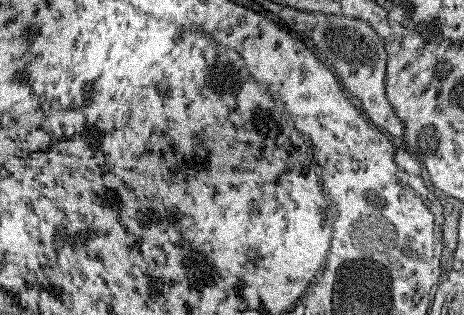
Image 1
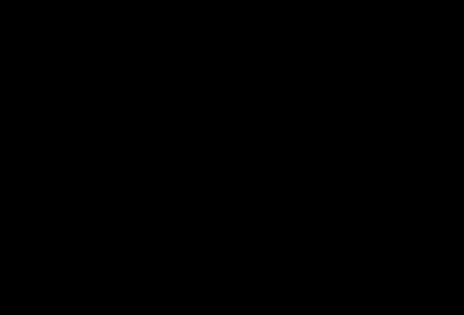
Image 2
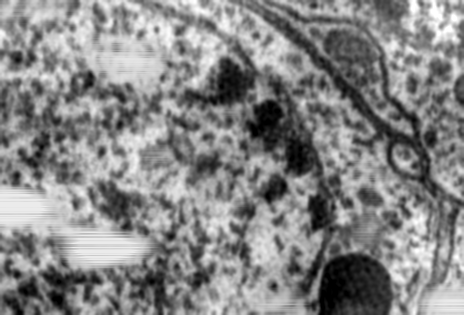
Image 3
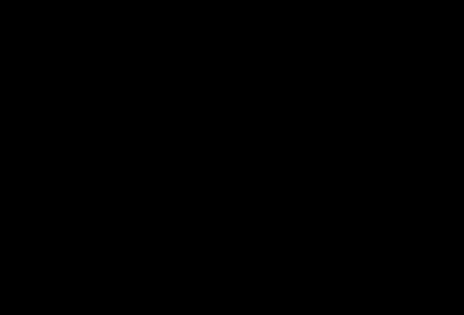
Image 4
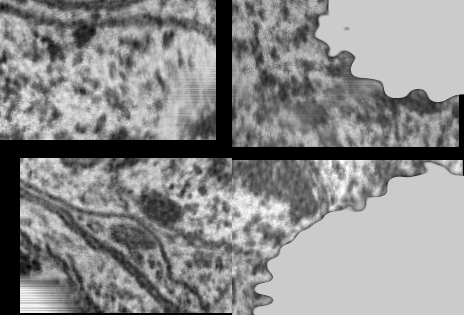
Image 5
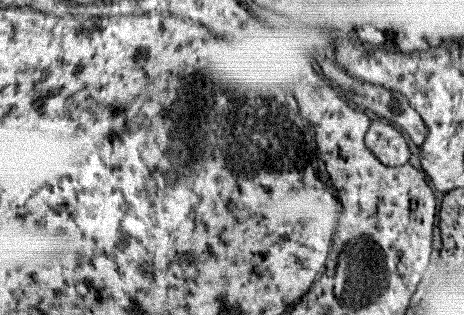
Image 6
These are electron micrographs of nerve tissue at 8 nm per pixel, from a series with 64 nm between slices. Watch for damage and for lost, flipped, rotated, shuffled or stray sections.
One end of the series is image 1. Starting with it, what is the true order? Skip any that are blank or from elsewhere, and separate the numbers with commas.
1, 3, 5, 6

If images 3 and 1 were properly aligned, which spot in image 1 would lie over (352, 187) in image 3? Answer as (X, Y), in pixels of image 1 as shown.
(357, 191)

